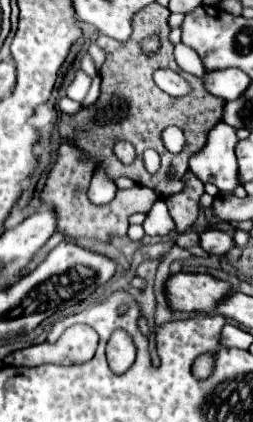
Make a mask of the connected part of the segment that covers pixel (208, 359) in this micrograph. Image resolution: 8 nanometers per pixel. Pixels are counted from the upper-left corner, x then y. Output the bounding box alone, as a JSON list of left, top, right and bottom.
[192,354,216,380]

